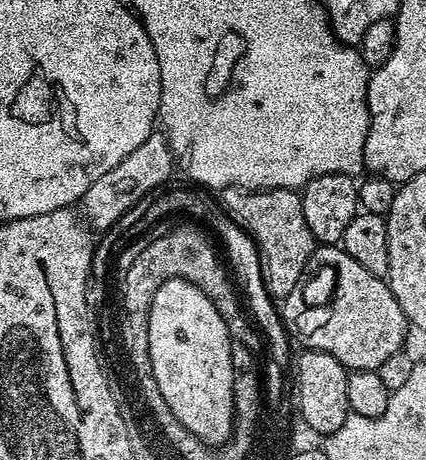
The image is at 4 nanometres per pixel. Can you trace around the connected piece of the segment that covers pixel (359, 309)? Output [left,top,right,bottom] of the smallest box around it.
[281,246,409,372]

